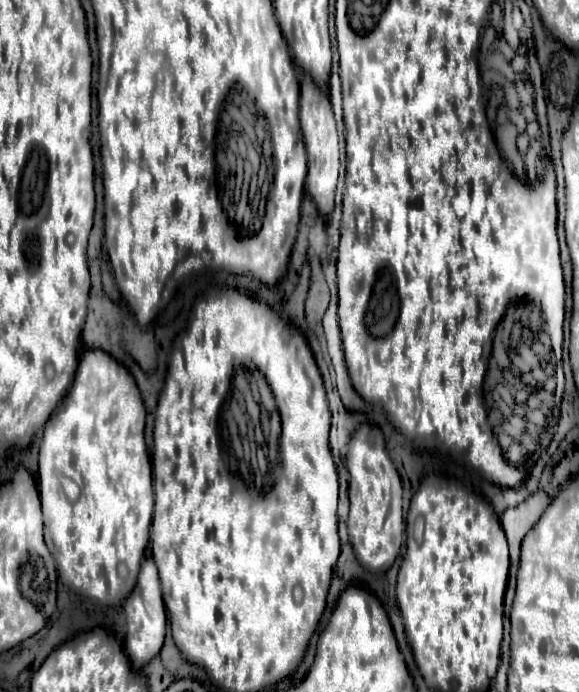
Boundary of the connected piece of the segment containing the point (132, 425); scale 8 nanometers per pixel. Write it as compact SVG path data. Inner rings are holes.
M88 350L80 358L70 392L46 422L40 444L38 492L44 516L44 540L56 560L58 578L76 594L106 606L122 604L136 586L150 538L154 494L152 466L144 439L144 418L146 410L130 372L106 352ZM66 480L78 486L76 498L68 498Z

